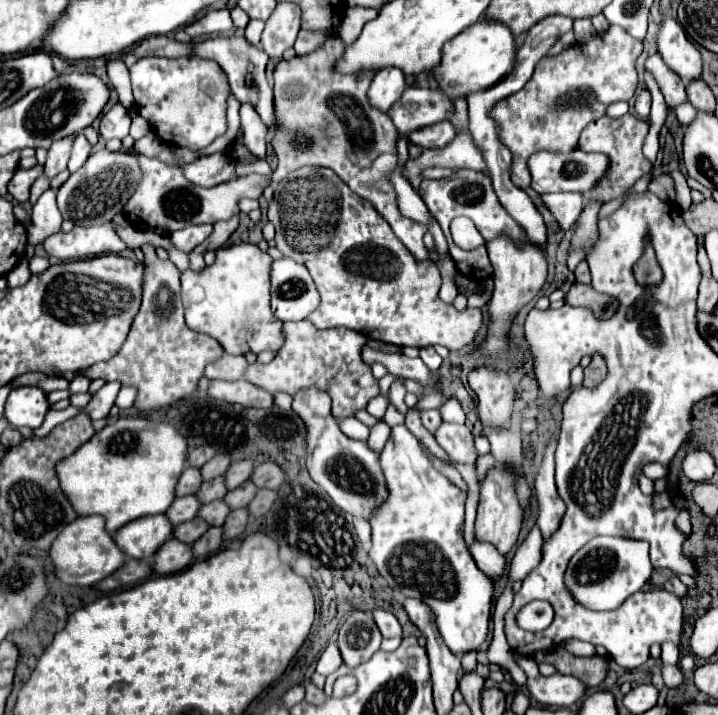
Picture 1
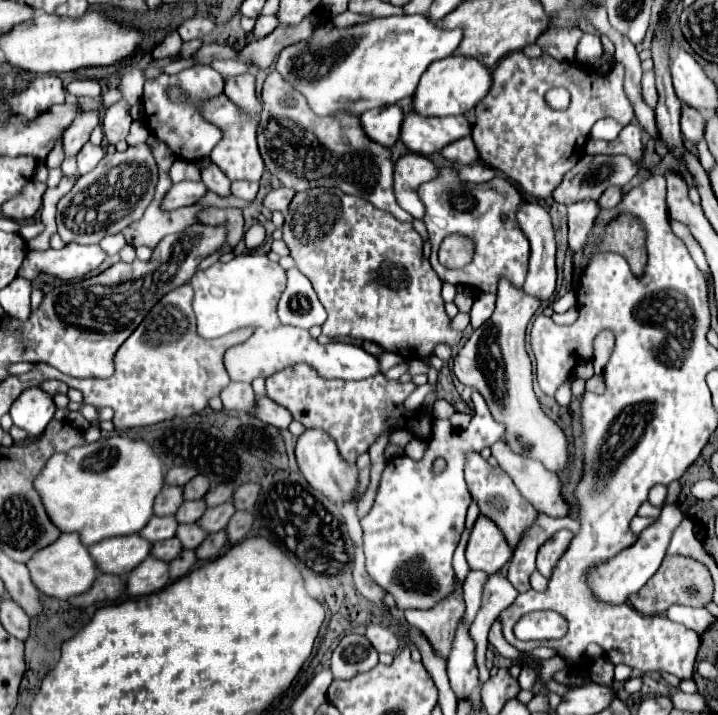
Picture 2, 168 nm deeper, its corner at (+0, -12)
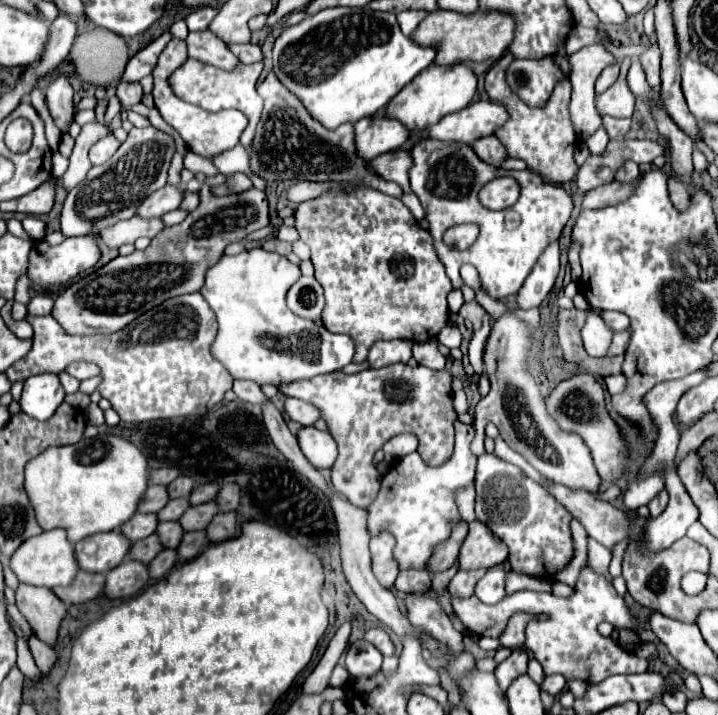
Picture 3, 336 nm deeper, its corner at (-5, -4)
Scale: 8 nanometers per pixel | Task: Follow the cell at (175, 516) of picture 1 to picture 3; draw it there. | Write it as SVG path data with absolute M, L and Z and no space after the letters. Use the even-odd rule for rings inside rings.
M133 514L131 520L127 520L121 526L121 532L125 534L125 538L133 540L143 540L145 536L151 536L155 532L157 526L157 518L155 514Z

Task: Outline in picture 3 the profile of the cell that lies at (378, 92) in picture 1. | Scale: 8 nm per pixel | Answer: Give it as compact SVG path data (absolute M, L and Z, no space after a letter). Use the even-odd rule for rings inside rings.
M371 116L355 124L355 152L363 160L397 150L409 138L409 130L385 116Z

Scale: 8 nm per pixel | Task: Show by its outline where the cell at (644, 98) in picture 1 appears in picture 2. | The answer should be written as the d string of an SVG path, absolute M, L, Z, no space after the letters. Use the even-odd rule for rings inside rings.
M644 72L644 78L642 78L642 98L644 102L654 108L656 106L656 100L658 100L658 94L656 94L656 86L654 86L654 72Z

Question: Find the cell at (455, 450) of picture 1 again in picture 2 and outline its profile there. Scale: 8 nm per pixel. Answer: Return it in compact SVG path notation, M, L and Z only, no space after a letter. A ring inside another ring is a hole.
M468 452L466 454L464 474L466 474L468 490L480 506L480 514L492 518L500 526L500 530L504 532L508 544L516 546L524 528L528 528L528 524L532 524L532 516L536 516L534 506L528 500L524 500L524 496L516 490L510 476L502 468L492 468L478 452Z

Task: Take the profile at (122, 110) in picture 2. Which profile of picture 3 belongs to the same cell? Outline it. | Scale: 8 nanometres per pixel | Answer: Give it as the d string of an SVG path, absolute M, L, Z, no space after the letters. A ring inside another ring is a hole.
M121 80L117 84L117 96L119 96L119 100L123 104L139 104L141 96L143 96L141 84L139 82L125 82L125 80Z

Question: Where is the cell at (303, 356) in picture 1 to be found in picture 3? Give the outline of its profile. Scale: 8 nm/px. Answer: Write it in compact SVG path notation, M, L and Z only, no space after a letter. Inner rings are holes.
M399 362L357 374L331 372L311 380L299 380L281 386L281 392L321 408L339 448L337 460L331 466L331 484L359 508L369 508L381 488L381 474L373 466L373 456L389 438L403 432L417 436L417 452L429 466L443 464L449 452L453 452L453 422L457 420L457 412L453 408L451 374L447 370L411 368Z

